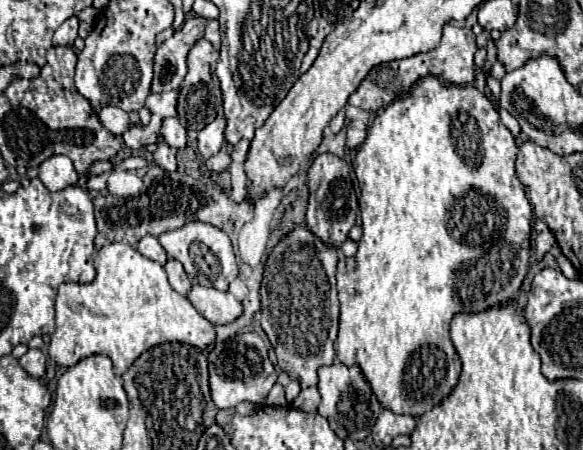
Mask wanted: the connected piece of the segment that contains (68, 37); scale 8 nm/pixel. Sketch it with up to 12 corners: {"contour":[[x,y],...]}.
{"contour":[[69,17],[53,35],[53,45],[73,45],[77,17]]}

